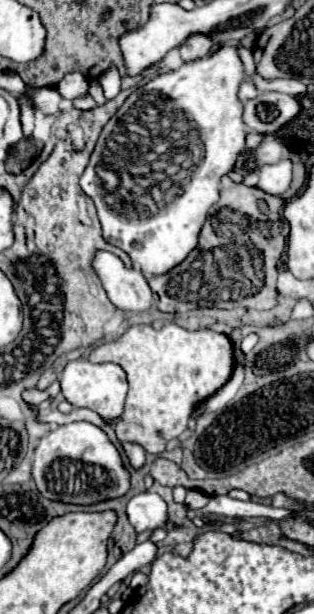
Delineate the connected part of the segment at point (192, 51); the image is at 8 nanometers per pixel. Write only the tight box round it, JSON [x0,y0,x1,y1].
[181,33,213,61]

